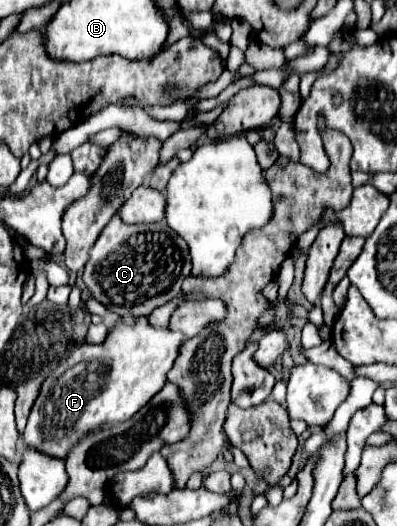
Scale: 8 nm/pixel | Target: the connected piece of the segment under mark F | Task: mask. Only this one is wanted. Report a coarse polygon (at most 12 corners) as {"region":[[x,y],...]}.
{"region":[[117,319],[45,379],[25,445],[65,457],[163,389],[183,343]]}

